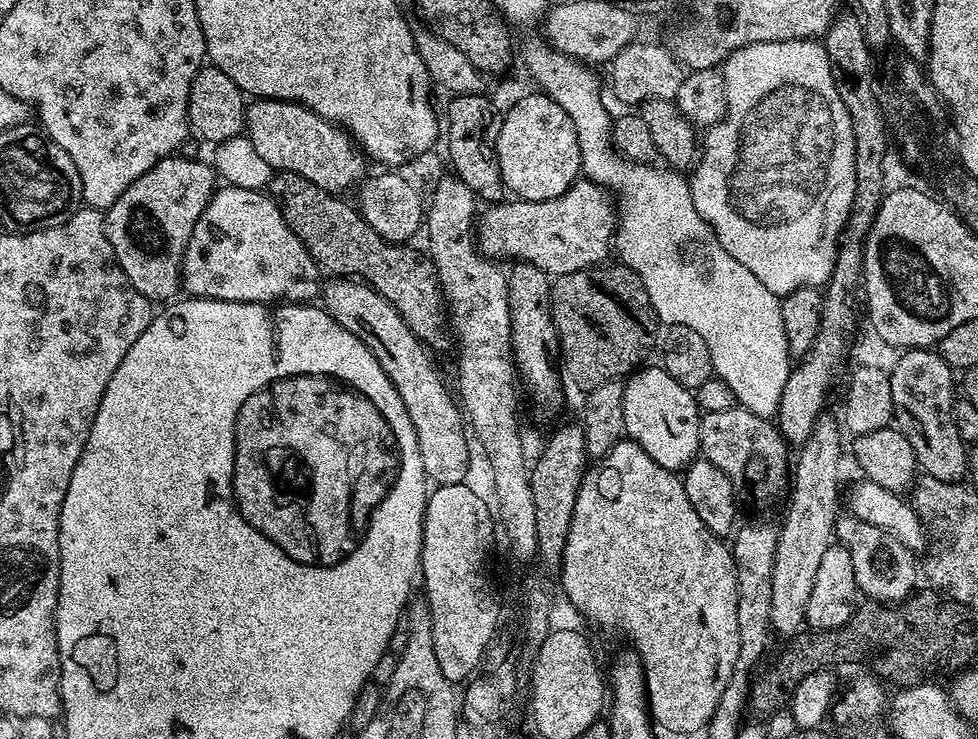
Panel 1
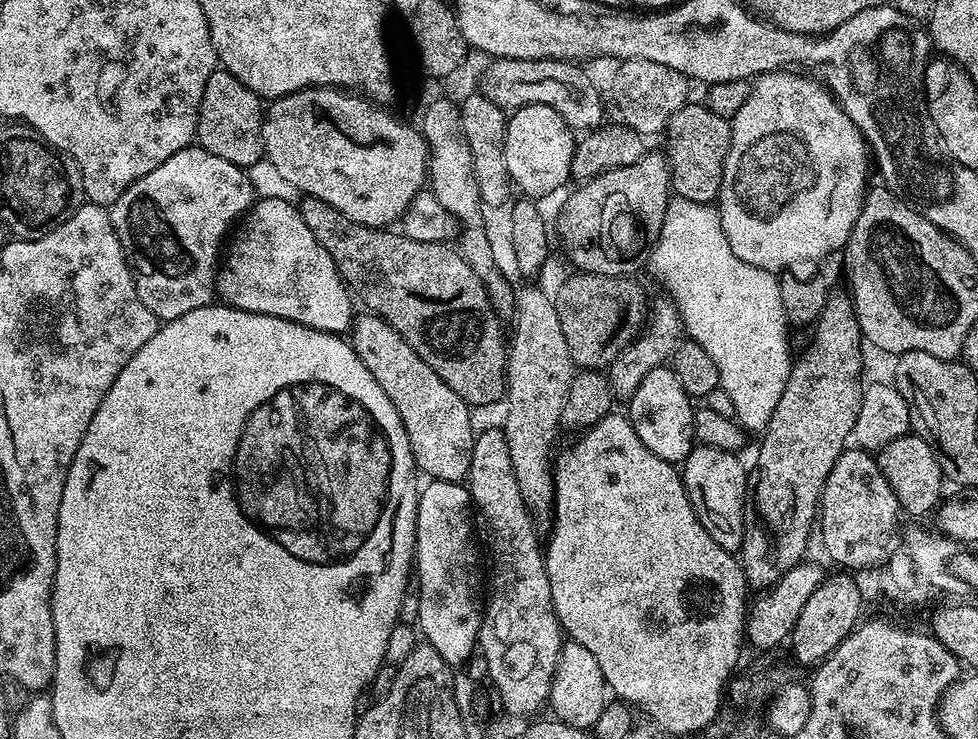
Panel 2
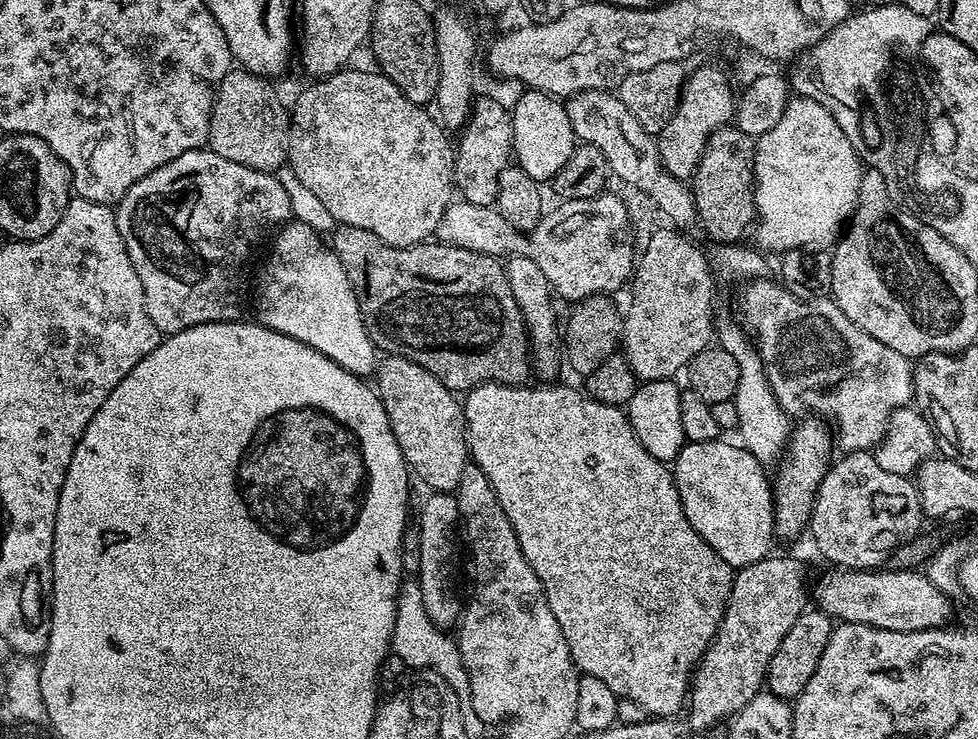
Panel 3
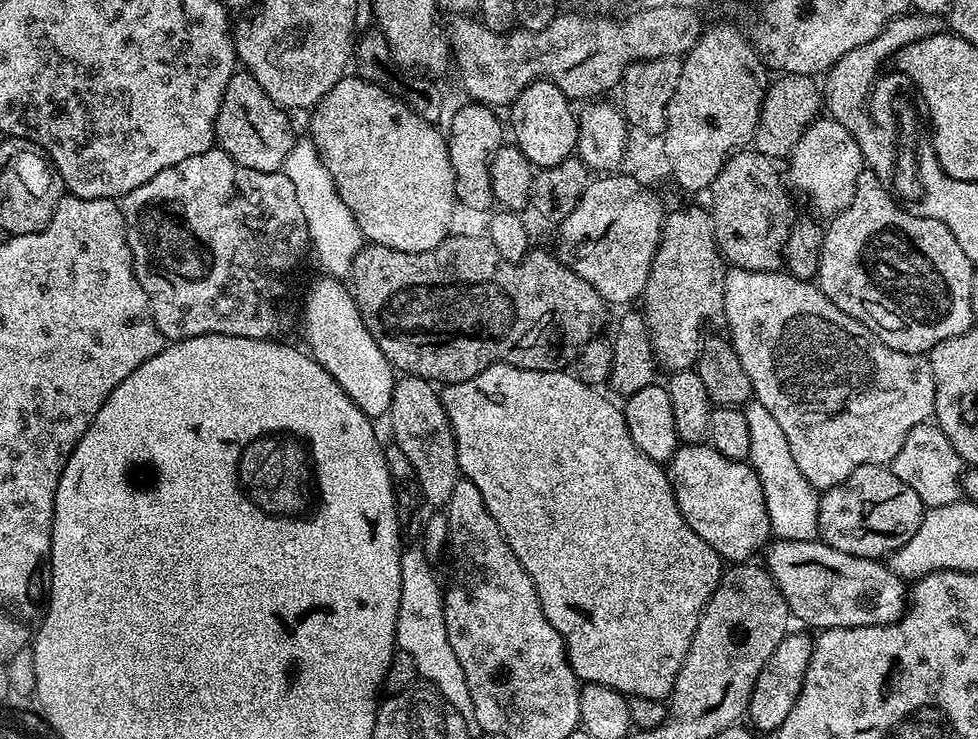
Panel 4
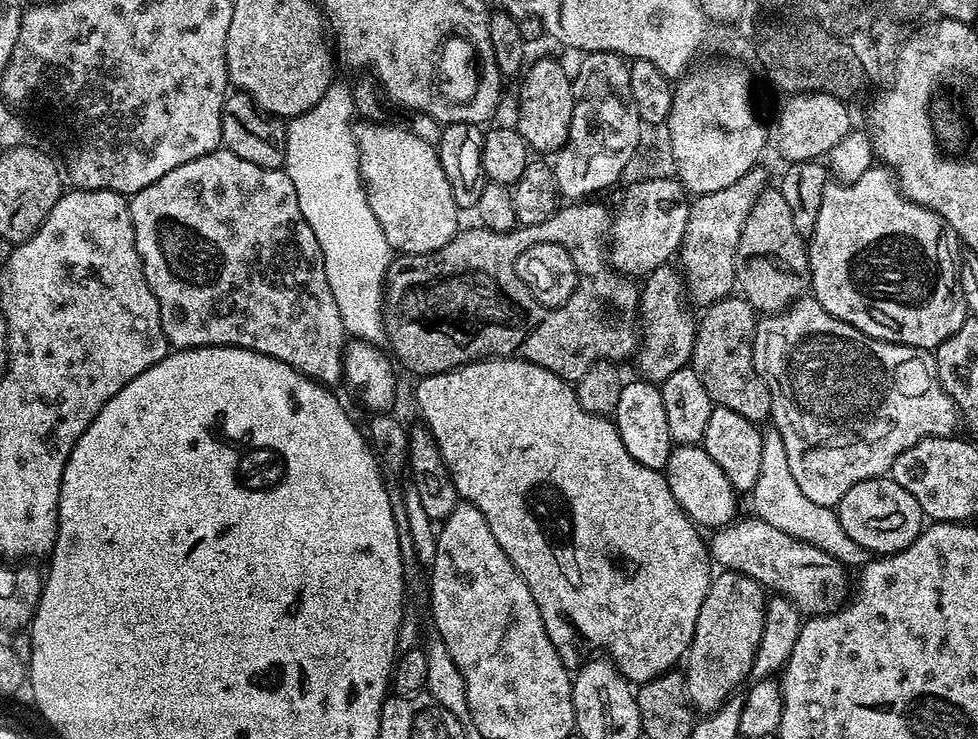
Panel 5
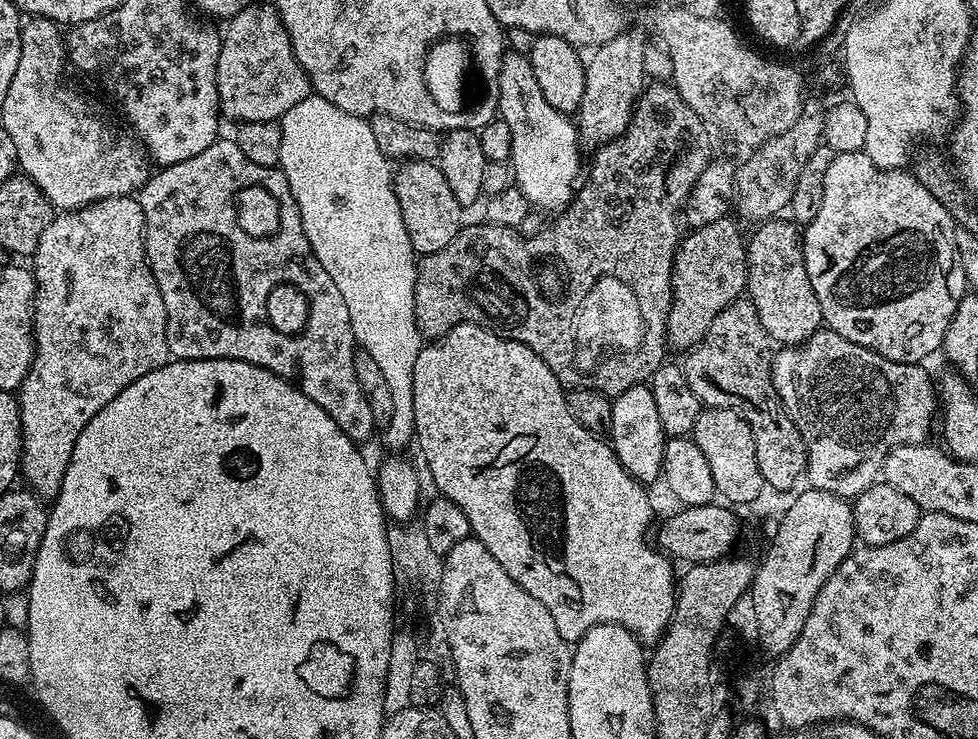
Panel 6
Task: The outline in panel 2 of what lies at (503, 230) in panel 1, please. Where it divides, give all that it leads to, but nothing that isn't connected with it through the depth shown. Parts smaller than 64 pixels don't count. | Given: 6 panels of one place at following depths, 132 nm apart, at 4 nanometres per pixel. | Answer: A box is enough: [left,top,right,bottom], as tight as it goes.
[560,151,672,276]

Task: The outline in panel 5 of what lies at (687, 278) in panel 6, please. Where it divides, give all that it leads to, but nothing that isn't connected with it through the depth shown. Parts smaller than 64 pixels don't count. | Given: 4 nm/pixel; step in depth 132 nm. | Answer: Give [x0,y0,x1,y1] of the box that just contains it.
[634,263,698,382]

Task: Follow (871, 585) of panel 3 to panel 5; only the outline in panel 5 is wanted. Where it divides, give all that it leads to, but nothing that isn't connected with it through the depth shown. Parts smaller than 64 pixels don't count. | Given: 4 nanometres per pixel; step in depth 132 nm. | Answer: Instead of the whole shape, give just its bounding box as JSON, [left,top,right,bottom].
[707,514,850,617]

